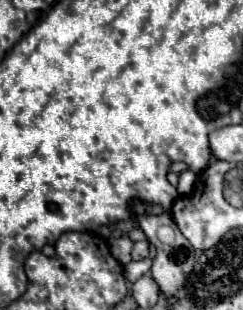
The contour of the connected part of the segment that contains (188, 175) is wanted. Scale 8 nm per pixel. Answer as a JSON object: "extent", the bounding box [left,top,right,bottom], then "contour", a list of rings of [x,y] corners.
{"extent":[178,170,196,194],"contour":[[[184,170],[184,172],[180,174],[180,184],[178,184],[178,192],[180,192],[180,194],[188,194],[188,192],[192,190],[194,182],[196,182],[196,174],[194,174],[192,170]]]}

